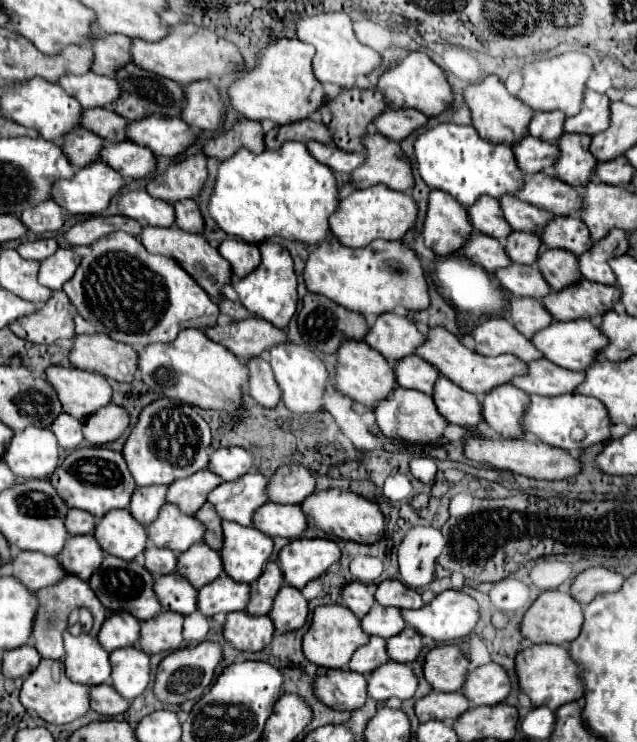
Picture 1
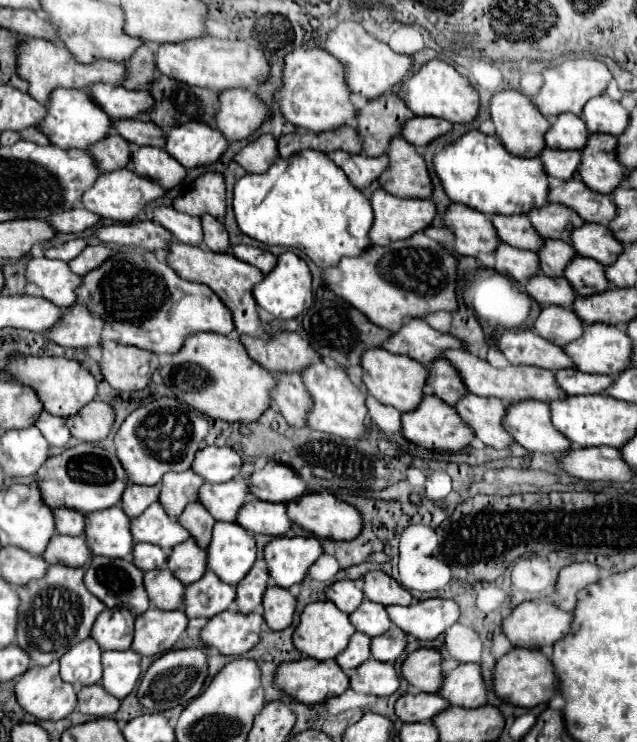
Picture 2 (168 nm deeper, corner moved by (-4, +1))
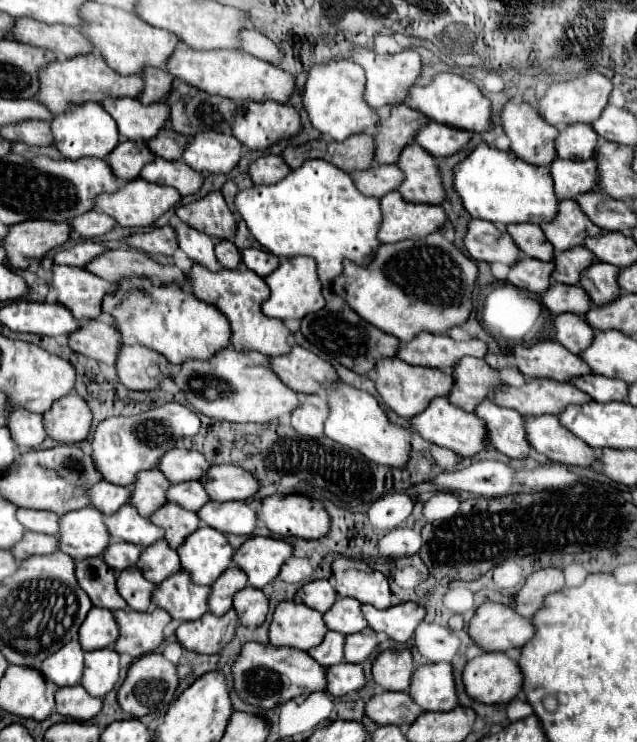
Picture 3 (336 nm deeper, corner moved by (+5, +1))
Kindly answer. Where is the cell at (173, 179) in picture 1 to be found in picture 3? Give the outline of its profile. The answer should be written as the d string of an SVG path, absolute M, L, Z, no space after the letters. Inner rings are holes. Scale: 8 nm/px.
M213 191L211 195L191 205L181 205L175 209L175 213L191 229L207 233L213 239L233 239L235 237L237 221L219 191Z

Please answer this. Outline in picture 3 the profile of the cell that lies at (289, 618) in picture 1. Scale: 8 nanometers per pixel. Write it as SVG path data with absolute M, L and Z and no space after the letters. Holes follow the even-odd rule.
M247 585L243 587L243 591L239 591L239 595L235 595L233 609L239 615L241 625L259 627L267 615L267 597L263 595L261 589Z

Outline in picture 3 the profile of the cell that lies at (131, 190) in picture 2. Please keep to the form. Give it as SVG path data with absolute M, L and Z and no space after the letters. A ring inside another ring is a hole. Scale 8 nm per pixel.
M135 179L131 183L125 183L117 193L101 195L97 199L97 207L95 209L111 215L121 227L149 227L163 213L167 213L171 207L175 207L179 201L181 201L181 195L173 187L163 187L163 185L157 185L157 183Z

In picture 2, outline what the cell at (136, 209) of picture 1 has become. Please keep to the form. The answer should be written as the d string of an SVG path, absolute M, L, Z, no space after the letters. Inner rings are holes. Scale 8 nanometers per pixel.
M154 207L154 221L164 225L172 233L172 237L182 243L192 243L192 245L202 243L200 217L176 213L172 207Z

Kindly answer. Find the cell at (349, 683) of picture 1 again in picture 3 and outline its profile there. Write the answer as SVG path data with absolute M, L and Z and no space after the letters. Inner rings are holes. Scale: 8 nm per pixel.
M243 643L243 651L239 659L235 659L231 675L233 691L239 695L239 699L243 703L263 709L275 709L297 695L325 689L325 669L315 663L315 659L311 659L307 653L291 647Z

